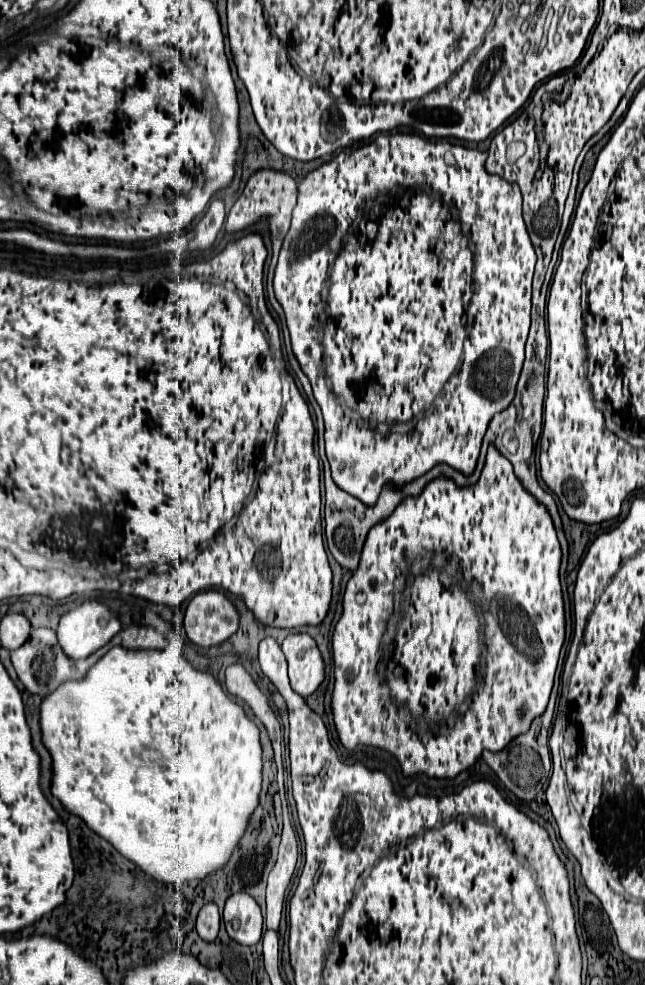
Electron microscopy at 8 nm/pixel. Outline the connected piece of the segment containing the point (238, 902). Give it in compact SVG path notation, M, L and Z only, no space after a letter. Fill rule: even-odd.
M246 892L232 894L226 900L222 918L226 924L226 932L238 944L254 946L260 942L260 938L262 938L262 912L260 912L258 902L250 894L246 894ZM234 918L238 920L238 928L232 926Z

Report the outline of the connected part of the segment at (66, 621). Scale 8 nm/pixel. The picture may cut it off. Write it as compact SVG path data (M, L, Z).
M84 602L60 618L58 644L70 660L82 660L122 630L120 620L100 602Z

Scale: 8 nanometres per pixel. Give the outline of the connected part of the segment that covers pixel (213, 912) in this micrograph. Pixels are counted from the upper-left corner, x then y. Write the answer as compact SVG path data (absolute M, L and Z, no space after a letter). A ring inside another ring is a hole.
M208 902L198 912L196 930L198 930L200 938L204 938L206 942L212 942L218 936L218 928L220 928L220 912L218 912L218 906L214 902Z

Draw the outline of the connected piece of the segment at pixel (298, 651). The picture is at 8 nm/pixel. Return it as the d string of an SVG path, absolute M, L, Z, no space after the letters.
M290 634L282 642L288 660L290 686L300 696L310 696L324 680L324 662L316 642L308 634Z

